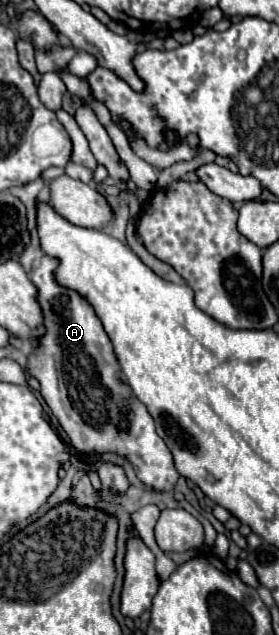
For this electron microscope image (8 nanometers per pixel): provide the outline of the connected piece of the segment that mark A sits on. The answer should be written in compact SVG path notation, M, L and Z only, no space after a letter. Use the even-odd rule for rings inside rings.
M45 255L31 275L43 311L45 333L27 357L27 373L41 383L45 403L81 457L93 453L121 455L133 465L137 479L143 485L157 491L173 491L179 473L169 447L157 435L155 421L147 407L139 403L127 381L121 377L113 345L91 305L75 291L57 285L53 279L55 267L57 259ZM119 407L127 407L127 411L131 411L131 427L127 427L127 431L119 431L119 427L115 427L115 423L119 423Z

